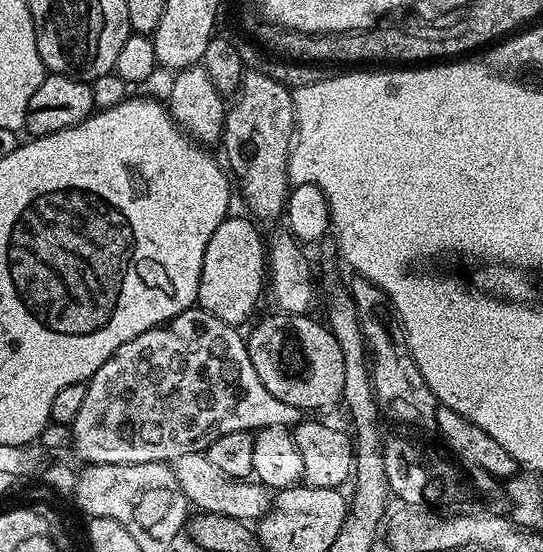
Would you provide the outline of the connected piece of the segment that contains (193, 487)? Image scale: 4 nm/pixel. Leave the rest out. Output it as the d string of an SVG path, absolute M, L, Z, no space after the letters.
M204 456L179 458L172 462L171 468L175 479L179 479L179 487L187 495L189 504L194 510L201 513L229 516L231 519L246 523L256 522L269 512L270 490L249 479L238 479L223 475L223 471L219 471L219 467L215 467L215 463L211 463Z

